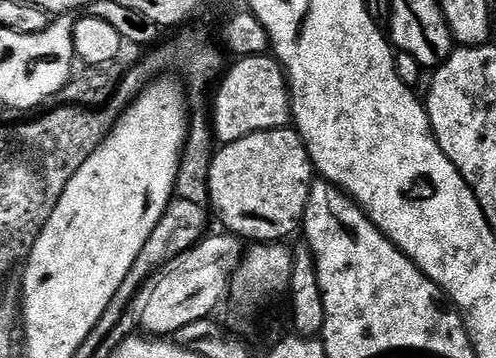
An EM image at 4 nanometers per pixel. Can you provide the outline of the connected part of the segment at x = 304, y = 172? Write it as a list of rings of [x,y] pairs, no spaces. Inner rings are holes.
[[[296,128],[248,133],[238,141],[224,142],[214,152],[209,205],[230,234],[253,241],[249,243],[281,243],[302,228],[314,180],[313,160]]]

